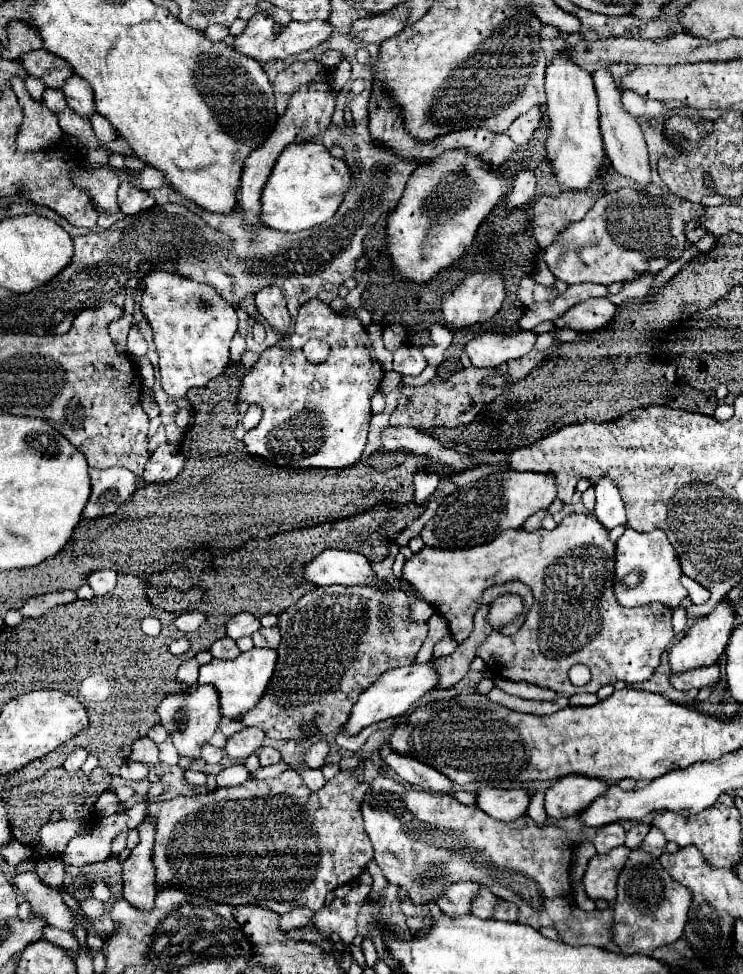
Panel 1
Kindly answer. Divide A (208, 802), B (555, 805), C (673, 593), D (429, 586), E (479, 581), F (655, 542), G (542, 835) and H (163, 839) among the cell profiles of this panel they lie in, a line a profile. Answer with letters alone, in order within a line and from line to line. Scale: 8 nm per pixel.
A H
B
C F
D E
G

